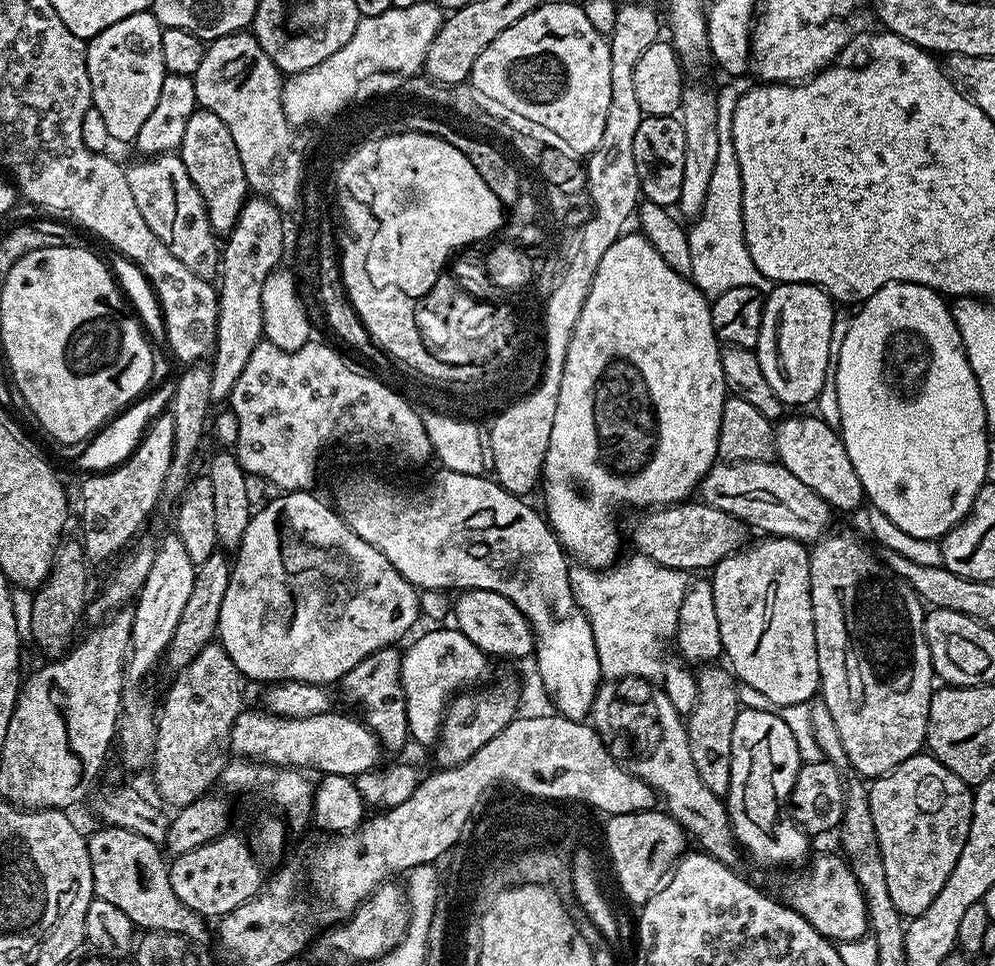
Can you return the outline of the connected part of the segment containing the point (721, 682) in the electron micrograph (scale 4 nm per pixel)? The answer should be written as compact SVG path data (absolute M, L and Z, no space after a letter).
M704 666L699 669L695 700L691 711L687 713L686 727L690 758L694 758L694 766L702 782L706 782L706 786L715 796L724 798L727 797L730 786L732 735L734 718L738 711L738 688L725 669L724 673L716 667L720 666Z

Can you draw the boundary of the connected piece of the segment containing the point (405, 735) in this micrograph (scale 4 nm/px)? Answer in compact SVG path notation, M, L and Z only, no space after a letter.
M396 646L379 648L374 654L362 658L362 662L358 662L358 666L354 666L354 670L350 670L338 682L338 688L344 691L345 698L354 707L360 708L359 715L364 725L375 734L385 753L398 751L410 740L406 706L398 679L398 661L401 655L401 649Z

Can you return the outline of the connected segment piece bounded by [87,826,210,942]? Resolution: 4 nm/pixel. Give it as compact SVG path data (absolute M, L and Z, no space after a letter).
M107 826L97 829L93 836L87 837L95 899L118 906L137 929L173 932L197 942L203 941L210 928L204 925L207 924L205 917L190 910L190 906L183 904L178 894L174 894L168 877L170 864L161 845L150 838L142 838L142 834L134 834L134 830Z

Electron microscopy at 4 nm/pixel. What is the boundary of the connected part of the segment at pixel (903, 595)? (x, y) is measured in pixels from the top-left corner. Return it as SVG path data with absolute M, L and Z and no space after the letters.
M833 534L825 535L823 538L815 541L814 547L810 552L810 559L808 562L808 569L810 570L810 590L812 591L812 617L814 618L814 634L816 635L816 649L818 650L818 670L820 671L820 691L819 695L822 697L822 703L830 710L830 718L834 718L834 726L838 726L838 738L842 740L842 746L848 755L848 763L854 769L857 768L862 775L867 778L875 778L877 776L886 775L892 768L897 767L904 760L910 758L912 755L919 753L925 747L926 741L924 735L926 734L926 726L928 725L928 711L930 710L930 698L934 691L934 673L932 670L932 659L930 658L930 650L928 643L924 637L924 618L926 615L925 605L922 603L919 596L912 591L912 588L906 581L899 579L895 572L892 572L884 565L883 559L879 555L871 556L858 541L852 536L832 536Z

